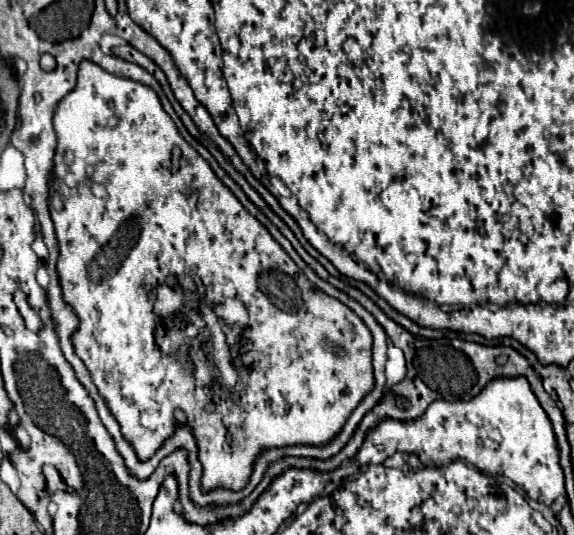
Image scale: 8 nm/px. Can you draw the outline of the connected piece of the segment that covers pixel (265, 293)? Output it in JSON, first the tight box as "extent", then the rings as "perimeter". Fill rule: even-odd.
{"extent":[48,61,374,493],"perimeter":[[[82,61],[82,63],[80,63],[80,69],[78,69],[78,83],[76,83],[76,87],[74,87],[74,89],[72,89],[72,91],[70,91],[70,93],[68,93],[68,95],[66,95],[66,97],[64,97],[64,99],[60,99],[60,103],[58,103],[58,107],[56,107],[56,111],[54,111],[54,129],[56,129],[56,137],[58,137],[58,145],[56,145],[56,155],[54,155],[54,171],[56,171],[56,175],[54,175],[54,179],[52,179],[52,189],[54,189],[54,191],[50,191],[50,193],[48,193],[48,207],[50,207],[50,217],[52,217],[52,223],[54,223],[54,231],[56,231],[56,239],[58,239],[58,249],[60,249],[60,255],[58,255],[58,263],[56,263],[56,271],[58,271],[58,279],[60,279],[60,287],[62,287],[62,299],[64,299],[64,301],[66,301],[66,303],[68,303],[68,305],[70,305],[70,307],[72,307],[72,309],[74,309],[74,311],[76,311],[76,317],[78,317],[78,321],[80,321],[80,323],[78,323],[78,329],[76,329],[76,331],[74,331],[74,333],[72,333],[72,337],[70,337],[70,339],[72,339],[72,345],[74,345],[74,349],[76,349],[76,355],[78,355],[78,357],[80,357],[80,359],[82,359],[82,361],[84,361],[84,363],[86,363],[86,367],[88,367],[88,371],[90,371],[90,377],[92,377],[92,381],[94,381],[94,385],[96,385],[96,387],[98,387],[98,393],[100,393],[100,395],[102,395],[102,397],[104,397],[104,401],[106,401],[106,405],[108,405],[108,409],[110,409],[110,413],[112,413],[112,415],[114,415],[114,417],[116,417],[116,421],[118,421],[118,423],[120,423],[120,431],[122,431],[122,435],[124,435],[124,439],[126,439],[126,441],[128,441],[128,443],[130,443],[130,445],[132,445],[132,449],[134,449],[134,451],[136,451],[136,455],[138,455],[138,459],[140,459],[140,461],[146,461],[146,459],[150,459],[150,457],[152,457],[152,455],[154,455],[154,453],[156,453],[156,451],[158,451],[158,449],[160,449],[160,447],[162,447],[162,445],[164,445],[164,443],[166,443],[166,439],[170,439],[170,437],[172,437],[172,435],[174,435],[174,431],[176,431],[176,429],[178,429],[178,423],[180,423],[180,421],[178,421],[178,417],[176,417],[176,411],[180,411],[180,413],[182,413],[182,417],[184,417],[184,423],[186,423],[186,425],[188,425],[188,427],[190,427],[190,429],[192,429],[192,435],[194,435],[194,439],[196,439],[196,445],[198,445],[198,461],[200,461],[200,463],[202,463],[202,469],[204,469],[204,471],[202,471],[202,479],[200,479],[200,487],[202,487],[202,491],[204,491],[204,493],[210,493],[210,491],[214,491],[214,489],[216,489],[216,487],[218,487],[218,489],[220,489],[220,487],[226,487],[226,489],[230,489],[230,491],[242,491],[242,489],[244,489],[244,487],[246,487],[246,485],[248,485],[248,479],[250,479],[250,475],[252,475],[252,465],[254,465],[254,461],[256,461],[256,458],[257,458],[257,457],[258,457],[258,456],[259,456],[259,455],[260,455],[260,454],[261,454],[261,452],[263,452],[263,451],[264,451],[264,450],[266,450],[266,451],[268,451],[268,449],[278,449],[278,447],[288,447],[288,445],[312,445],[312,447],[322,447],[322,445],[324,445],[324,443],[328,443],[328,439],[334,439],[334,437],[336,437],[336,435],[338,435],[338,433],[340,433],[340,427],[344,427],[344,423],[346,423],[346,421],[348,421],[348,415],[350,415],[350,413],[352,413],[352,411],[354,411],[354,409],[356,409],[356,407],[358,407],[358,405],[360,405],[360,399],[364,399],[364,395],[368,395],[368,393],[370,393],[370,391],[372,391],[372,387],[374,387],[374,367],[372,367],[372,333],[370,333],[370,331],[368,331],[368,327],[364,327],[364,323],[362,323],[362,319],[360,319],[360,317],[358,317],[358,315],[356,315],[356,313],[354,313],[354,311],[352,311],[352,309],[348,309],[348,307],[346,307],[346,305],[344,305],[344,303],[340,303],[340,301],[338,301],[338,299],[334,299],[334,297],[330,297],[330,295],[324,295],[324,293],[322,293],[322,291],[318,291],[318,289],[316,289],[316,287],[312,287],[312,285],[310,285],[310,283],[308,283],[308,279],[306,279],[306,277],[304,277],[304,273],[302,273],[302,271],[300,271],[300,269],[298,269],[298,267],[296,267],[296,263],[294,263],[294,261],[292,261],[292,259],[290,259],[290,257],[288,257],[288,253],[286,253],[286,251],[284,251],[284,249],[282,249],[282,247],[280,247],[280,245],[278,245],[278,243],[276,243],[276,241],[274,241],[274,239],[272,239],[272,235],[270,235],[270,233],[268,233],[268,229],[266,229],[266,227],[264,227],[264,225],[262,225],[262,223],[260,223],[260,221],[258,221],[258,219],[256,219],[256,217],[252,217],[252,215],[250,215],[250,213],[248,213],[248,211],[246,211],[246,209],[244,209],[244,207],[242,207],[242,203],[240,203],[240,201],[238,201],[238,199],[236,199],[236,197],[234,197],[234,195],[232,195],[232,191],[230,191],[230,189],[228,189],[228,187],[226,187],[226,185],[224,185],[224,183],[222,183],[222,181],[220,181],[220,179],[218,179],[218,177],[216,177],[216,175],[214,175],[214,171],[212,171],[212,169],[210,169],[210,165],[208,165],[208,161],[204,161],[204,159],[202,159],[202,157],[200,157],[200,155],[198,155],[198,153],[196,153],[196,151],[194,151],[194,149],[192,149],[192,147],[190,147],[190,145],[188,145],[188,143],[186,143],[186,141],[184,141],[184,139],[182,139],[182,137],[180,137],[180,133],[178,133],[178,129],[176,129],[176,125],[174,125],[174,121],[172,121],[172,119],[170,119],[170,117],[168,117],[168,113],[166,113],[166,111],[164,111],[164,109],[162,109],[162,105],[160,105],[160,99],[158,99],[158,95],[156,95],[156,93],[154,93],[154,91],[152,91],[152,89],[150,89],[150,87],[148,87],[148,85],[142,85],[142,83],[138,83],[138,81],[132,81],[132,79],[126,79],[126,77],[118,77],[118,75],[112,75],[112,73],[108,73],[108,71],[104,71],[104,69],[102,69],[102,67],[100,67],[100,65],[96,65],[96,63],[92,63],[92,61]],[[92,171],[94,171],[94,177],[90,177],[90,179],[94,179],[94,181],[96,181],[96,183],[104,183],[104,185],[106,185],[106,197],[102,197],[102,199],[100,199],[100,197],[94,197],[94,195],[92,195],[92,193],[90,193],[90,191],[88,191],[88,189],[86,189],[86,185],[84,185],[84,181],[86,181],[86,179],[88,179],[88,173],[92,173]],[[168,275],[176,275],[176,277],[178,277],[178,283],[180,283],[180,285],[182,285],[182,287],[184,287],[184,289],[194,289],[194,281],[202,281],[202,283],[204,283],[204,285],[208,285],[208,289],[210,289],[210,293],[212,293],[212,297],[214,297],[214,299],[218,299],[218,301],[222,301],[222,299],[224,299],[224,297],[236,297],[236,299],[240,299],[240,301],[244,301],[244,303],[246,303],[246,307],[248,307],[248,311],[250,311],[250,319],[252,319],[252,323],[254,323],[254,325],[252,325],[252,327],[250,327],[250,329],[247,329],[247,330],[245,330],[245,331],[244,331],[244,332],[243,332],[243,334],[242,334],[242,336],[236,336],[236,335],[235,335],[235,334],[234,334],[234,332],[233,332],[233,328],[228,328],[228,327],[227,327],[227,330],[226,330],[226,331],[225,331],[225,333],[226,333],[226,335],[224,335],[224,331],[222,331],[222,327],[220,327],[220,325],[219,325],[219,324],[218,324],[218,321],[217,321],[217,317],[216,317],[216,315],[215,315],[215,313],[214,313],[214,311],[213,311],[213,310],[212,310],[212,308],[211,308],[211,307],[209,307],[209,306],[208,306],[208,305],[207,305],[207,304],[206,304],[206,303],[205,303],[205,301],[203,301],[203,298],[202,298],[202,296],[201,296],[201,294],[200,294],[200,293],[198,293],[198,292],[195,292],[195,293],[192,293],[192,292],[189,292],[189,291],[184,291],[184,292],[183,292],[183,296],[184,296],[184,301],[185,301],[185,303],[186,303],[186,304],[187,304],[187,305],[188,305],[188,306],[189,306],[189,308],[190,308],[190,309],[192,309],[192,310],[193,310],[193,311],[195,311],[195,312],[196,312],[196,313],[197,313],[197,314],[198,314],[198,315],[200,315],[200,316],[201,316],[201,318],[202,318],[202,319],[204,319],[204,323],[206,323],[206,325],[204,325],[204,329],[199,329],[199,328],[198,328],[198,327],[197,327],[197,326],[196,326],[196,325],[195,325],[195,323],[193,323],[193,321],[192,321],[192,320],[191,320],[191,319],[189,319],[189,320],[188,320],[188,321],[187,321],[187,322],[186,322],[186,325],[185,325],[185,327],[183,327],[183,328],[181,328],[181,327],[179,327],[179,326],[177,326],[177,325],[176,325],[176,324],[175,324],[175,323],[173,323],[173,322],[172,322],[172,321],[171,321],[171,319],[169,319],[169,318],[170,318],[170,316],[172,316],[172,315],[173,315],[173,314],[174,314],[174,313],[175,313],[175,311],[176,311],[176,310],[177,310],[177,309],[178,309],[178,305],[181,305],[181,304],[180,304],[180,303],[178,303],[178,299],[179,299],[179,298],[180,298],[180,302],[182,302],[182,298],[181,298],[181,297],[180,297],[180,294],[179,294],[179,292],[178,292],[178,291],[174,291],[174,290],[172,290],[172,288],[170,288],[170,287],[169,287],[169,286],[167,286],[167,285],[172,285],[172,283],[174,283],[174,279],[168,279]],[[154,287],[156,287],[156,294],[157,294],[157,298],[156,298],[156,299],[155,299],[155,301],[154,301],[154,303],[153,303],[153,310],[154,310],[154,312],[155,312],[155,314],[156,314],[156,315],[157,315],[157,316],[158,316],[158,318],[159,318],[159,319],[160,319],[160,320],[161,320],[161,321],[163,321],[163,322],[162,322],[162,323],[163,323],[163,324],[164,324],[164,326],[165,326],[165,327],[167,327],[167,328],[166,328],[166,334],[165,334],[165,335],[164,335],[164,336],[161,336],[161,337],[159,337],[159,336],[155,336],[155,343],[156,343],[156,345],[154,345],[154,329],[156,329],[156,327],[160,327],[160,323],[158,323],[158,319],[156,319],[156,315],[154,315],[154,313],[152,313],[152,299],[154,299],[154,297],[152,297],[152,293],[150,293],[150,289],[154,289]],[[178,348],[179,348],[179,351],[181,351],[181,352],[182,352],[182,353],[186,353],[186,355],[188,355],[188,353],[190,353],[190,356],[191,356],[191,359],[192,359],[192,361],[193,361],[193,363],[194,363],[194,365],[195,365],[195,367],[196,367],[196,369],[197,369],[197,370],[196,370],[196,371],[195,371],[195,373],[194,373],[194,371],[192,371],[192,363],[190,363],[190,361],[188,361],[188,359],[186,359],[186,355],[182,355],[182,353],[176,353],[176,355],[172,355],[172,354],[173,354],[173,353],[174,353],[174,352],[176,352],[176,350],[177,350],[177,349],[178,349]],[[233,348],[236,348],[236,349],[237,349],[237,350],[238,350],[238,352],[239,352],[239,353],[238,353],[238,354],[237,354],[237,356],[236,356],[236,360],[239,360],[239,361],[237,361],[237,364],[238,364],[238,367],[239,367],[239,368],[240,368],[240,369],[246,369],[246,370],[248,370],[248,372],[249,372],[249,375],[250,375],[250,379],[248,379],[248,383],[246,383],[246,395],[244,395],[244,397],[240,397],[240,399],[234,399],[234,397],[230,397],[230,395],[226,395],[226,393],[222,393],[222,397],[216,397],[216,399],[214,399],[214,401],[212,401],[212,397],[210,397],[210,395],[208,395],[208,393],[206,393],[206,391],[204,391],[204,389],[198,389],[198,387],[196,387],[196,386],[199,386],[199,387],[209,387],[209,389],[210,389],[210,387],[211,387],[211,386],[207,386],[207,385],[211,385],[211,384],[212,384],[212,382],[214,382],[214,381],[212,381],[212,380],[213,380],[213,379],[214,379],[214,378],[218,378],[218,377],[219,377],[219,379],[220,379],[220,387],[222,387],[222,389],[226,389],[226,391],[229,391],[229,392],[232,392],[232,391],[234,391],[234,386],[235,386],[235,385],[236,385],[236,384],[237,384],[237,383],[238,383],[238,381],[239,381],[239,379],[240,379],[240,377],[238,377],[238,373],[240,373],[240,371],[235,371],[235,365],[233,365],[233,364],[231,364],[231,363],[232,363],[232,361],[233,361],[233,360],[234,360],[234,359],[233,359],[233,357],[232,357],[232,352],[233,352]],[[226,429],[230,429],[230,433],[232,433],[232,443],[234,443],[234,445],[232,445],[232,447],[228,447],[228,443],[229,443],[229,444],[230,444],[230,443],[231,443],[231,437],[230,437],[230,436],[228,436],[228,437],[227,437],[227,438],[226,438],[226,441],[227,441],[227,443],[226,443],[226,441],[224,441],[224,437],[226,437]]]}

